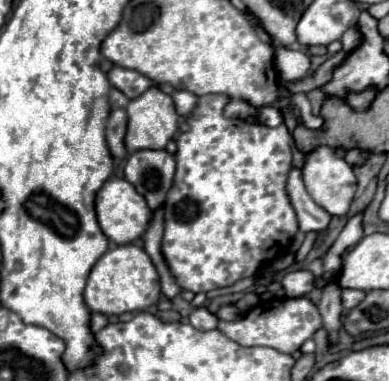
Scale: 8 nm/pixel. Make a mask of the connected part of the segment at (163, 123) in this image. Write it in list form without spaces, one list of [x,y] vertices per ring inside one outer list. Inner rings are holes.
[[[149,87],[141,97],[131,99],[129,105],[125,107],[127,117],[129,117],[129,125],[127,125],[127,137],[125,137],[125,145],[129,149],[129,153],[139,151],[139,149],[165,149],[167,141],[175,135],[177,131],[177,121],[179,115],[175,111],[173,99],[171,95],[163,93],[159,87]]]

